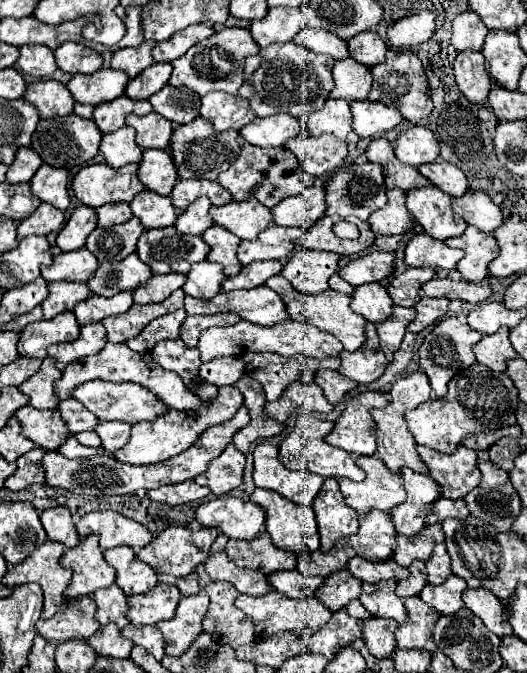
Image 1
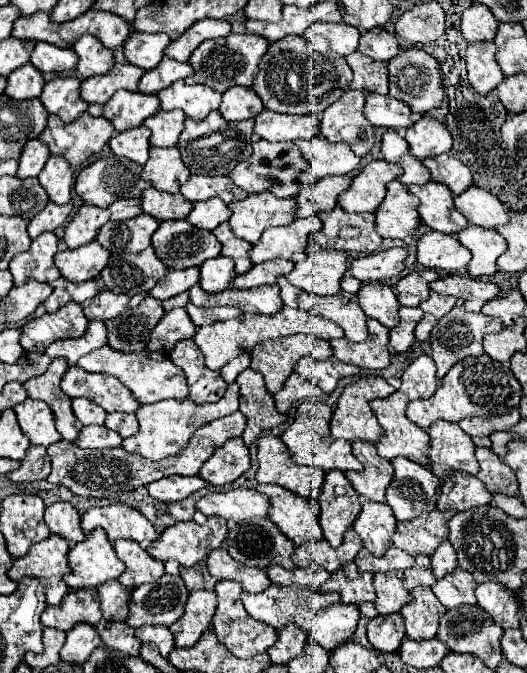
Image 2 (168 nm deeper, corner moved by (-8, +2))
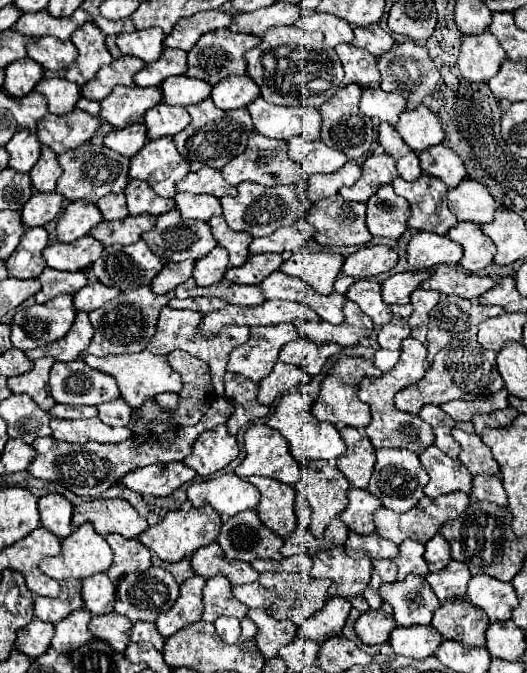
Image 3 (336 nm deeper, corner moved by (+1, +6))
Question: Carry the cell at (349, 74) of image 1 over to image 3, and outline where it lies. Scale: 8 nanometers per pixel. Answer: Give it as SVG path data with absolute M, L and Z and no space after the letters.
M338 44L336 54L344 66L344 80L346 84L358 84L362 88L378 88L380 86L380 72L376 66L376 56L362 48L354 48L352 44Z

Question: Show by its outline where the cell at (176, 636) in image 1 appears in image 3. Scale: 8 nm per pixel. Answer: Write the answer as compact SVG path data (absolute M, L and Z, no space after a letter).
M192 576L180 586L180 598L174 602L170 612L162 614L156 618L156 628L158 632L168 638L174 632L182 630L184 626L200 620L204 612L204 602L202 602L202 588L206 580L202 576Z

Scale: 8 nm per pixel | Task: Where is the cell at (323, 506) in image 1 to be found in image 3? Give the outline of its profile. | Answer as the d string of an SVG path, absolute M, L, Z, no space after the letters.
M312 460L302 468L302 480L296 490L302 492L312 506L310 530L316 538L322 538L330 520L346 508L348 488L350 484L336 468L336 460Z

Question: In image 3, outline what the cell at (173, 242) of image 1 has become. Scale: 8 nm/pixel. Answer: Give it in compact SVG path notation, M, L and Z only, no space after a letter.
M178 210L158 216L156 226L142 234L142 240L162 262L200 260L216 246L208 222L184 220Z

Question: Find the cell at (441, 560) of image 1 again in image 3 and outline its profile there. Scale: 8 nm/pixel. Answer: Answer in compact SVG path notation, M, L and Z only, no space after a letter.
M436 534L428 544L426 544L426 564L430 572L442 570L452 558L450 558L450 544L444 540L442 534Z

